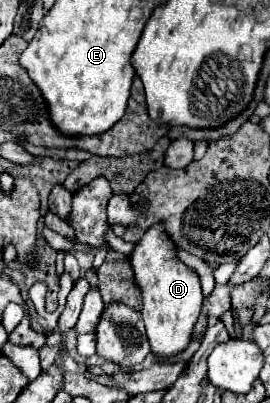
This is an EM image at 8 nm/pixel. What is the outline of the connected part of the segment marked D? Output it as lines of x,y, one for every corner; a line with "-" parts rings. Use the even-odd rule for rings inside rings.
151,226
143,234
141,242
131,254
131,266
135,270
137,284
143,290
141,312
151,352
157,360
167,360
183,352
193,338
193,328
203,306
199,276
177,258
175,246
169,242
169,238
165,238
165,234
161,234
161,226

